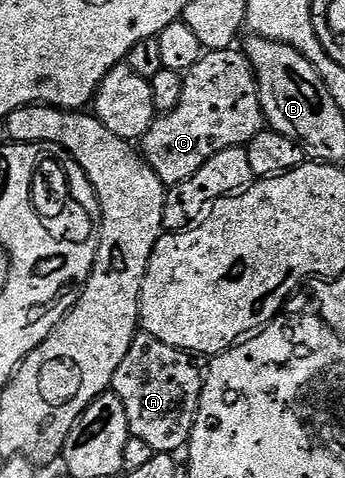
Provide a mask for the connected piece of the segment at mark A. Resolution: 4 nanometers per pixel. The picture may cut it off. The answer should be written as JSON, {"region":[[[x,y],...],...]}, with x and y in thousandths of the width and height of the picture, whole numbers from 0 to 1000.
{"region":[[[400,697],[330,780],[319,818],[354,839],[354,856],[365,856],[371,908],[426,923],[446,948],[513,948],[542,937],[591,812],[586,768],[565,757],[577,759],[548,736],[504,730],[504,722],[481,722],[481,713],[458,713],[443,701]]]}

